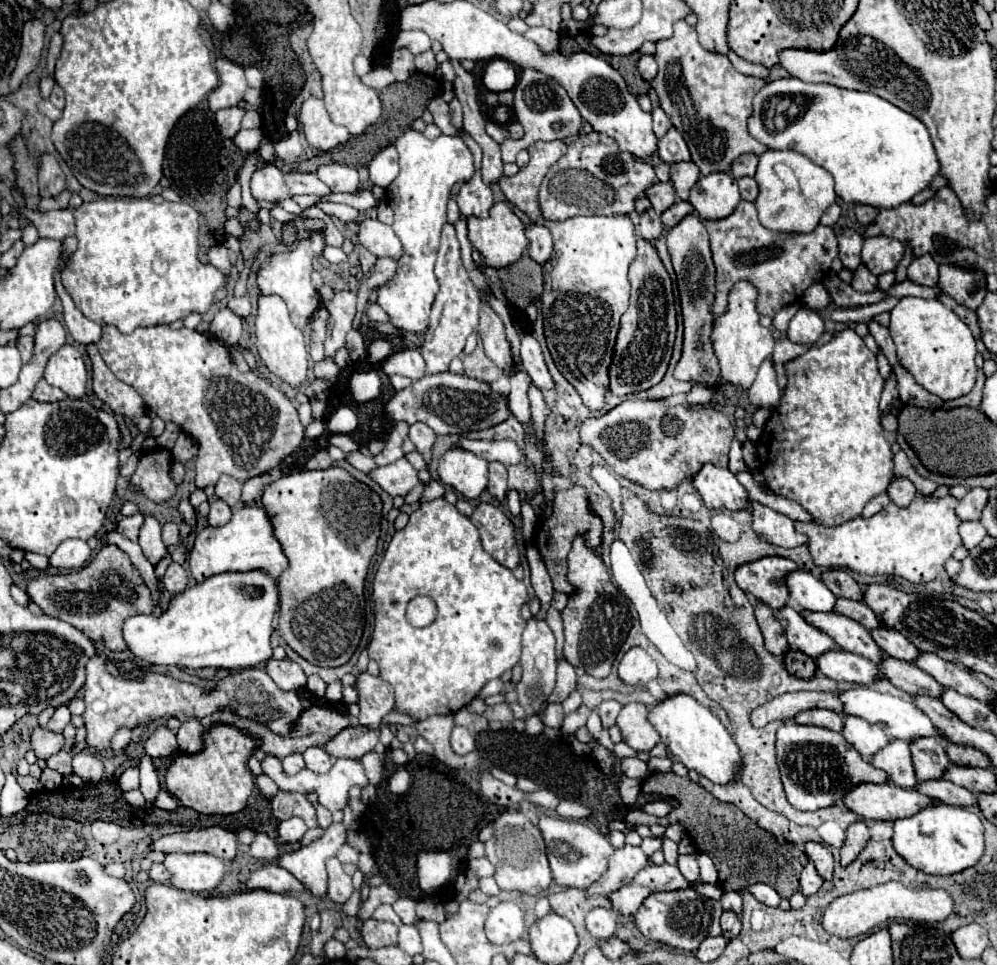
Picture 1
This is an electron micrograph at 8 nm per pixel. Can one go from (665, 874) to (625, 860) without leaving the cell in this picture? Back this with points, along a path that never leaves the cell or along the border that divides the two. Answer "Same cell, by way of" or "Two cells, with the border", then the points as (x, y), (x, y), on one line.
Two cells, with the border (607, 897), (609, 892), (618, 891), (624, 885), (631, 883), (642, 869), (649, 866)

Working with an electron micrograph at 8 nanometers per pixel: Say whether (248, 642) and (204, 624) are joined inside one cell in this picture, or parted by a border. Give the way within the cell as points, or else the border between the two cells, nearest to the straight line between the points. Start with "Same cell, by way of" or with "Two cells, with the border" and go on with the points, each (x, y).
Same cell, by way of (226, 640)

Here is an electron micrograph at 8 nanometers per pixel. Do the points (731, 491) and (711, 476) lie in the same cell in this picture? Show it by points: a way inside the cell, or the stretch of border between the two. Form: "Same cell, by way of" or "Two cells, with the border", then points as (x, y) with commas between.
Same cell, by way of (723, 493)

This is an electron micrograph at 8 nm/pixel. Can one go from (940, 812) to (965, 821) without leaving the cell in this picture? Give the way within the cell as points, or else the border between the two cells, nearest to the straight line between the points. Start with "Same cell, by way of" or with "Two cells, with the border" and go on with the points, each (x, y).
Same cell, by way of (952, 817)

